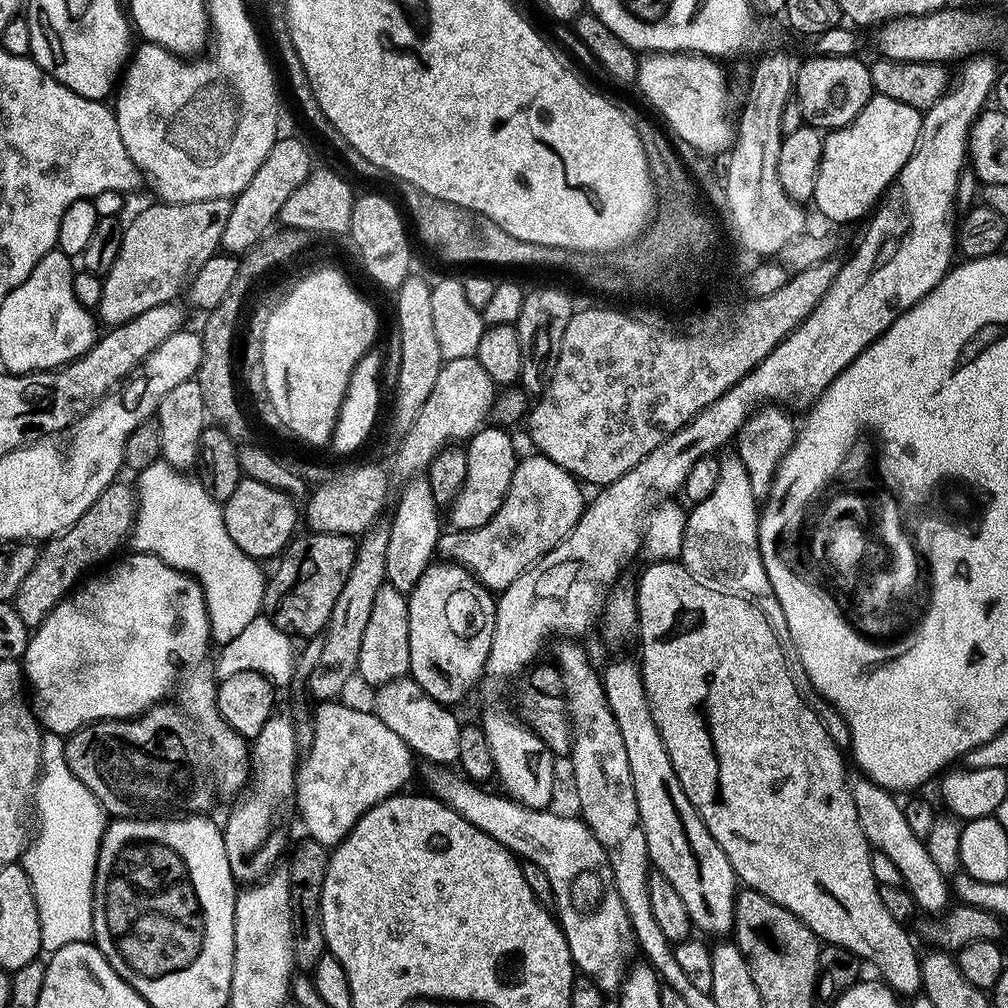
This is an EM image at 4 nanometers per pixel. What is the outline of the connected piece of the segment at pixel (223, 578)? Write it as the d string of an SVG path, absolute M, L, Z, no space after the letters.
M164 459L139 469L138 476L140 484L138 483L136 521L132 523L130 533L130 544L133 544L131 547L137 552L157 556L170 567L193 576L200 583L204 595L211 639L215 643L217 640L217 645L220 646L234 642L234 638L238 638L238 634L242 634L242 630L246 630L246 626L250 626L250 622L261 615L266 587L266 574L264 576L260 570L261 565L238 550L234 538L230 538L230 530L226 530L221 501L215 500L199 479L191 480L187 471L175 468Z

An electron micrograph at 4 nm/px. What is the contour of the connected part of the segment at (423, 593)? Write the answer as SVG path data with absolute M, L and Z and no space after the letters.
M432 562L412 588L407 593L408 600L408 621L410 622L410 666L408 671L411 679L417 680L423 688L436 699L439 704L456 706L459 700L464 700L468 696L468 691L479 682L480 676L485 675L484 664L488 661L490 654L490 642L494 638L494 622L496 621L496 601L497 597L489 589L485 588L467 568L455 562Z

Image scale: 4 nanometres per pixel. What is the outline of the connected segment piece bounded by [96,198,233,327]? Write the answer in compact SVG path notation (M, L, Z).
M212 198L202 202L166 203L155 202L142 209L125 225L122 244L114 264L104 274L104 284L100 292L100 304L96 309L99 319L106 322L107 327L125 324L130 318L175 301L179 293L187 287L194 273L202 268L212 256L217 255L220 248L222 232L226 228L227 219L233 209L233 199Z

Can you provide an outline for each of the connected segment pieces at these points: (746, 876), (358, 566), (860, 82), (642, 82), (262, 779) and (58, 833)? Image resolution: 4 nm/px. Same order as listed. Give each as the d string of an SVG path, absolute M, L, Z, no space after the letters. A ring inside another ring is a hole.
M653 560L645 563L640 572L640 581L635 581L636 590L636 627L640 636L640 677L644 679L644 689L650 702L650 710L654 714L654 722L658 726L658 734L662 734L662 742L666 746L666 754L670 754L670 762L674 762L674 774L678 774L678 782L682 782L682 790L686 790L686 798L698 810L706 830L714 838L714 842L726 854L730 866L736 871L737 881L745 889L760 892L770 898L778 906L793 912L811 930L816 939L828 946L835 946L845 952L851 952L861 961L869 960L897 997L911 998L921 995L922 970L920 969L921 953L912 945L913 937L909 929L899 924L882 902L880 885L874 878L872 869L873 849L868 843L866 834L858 822L858 810L854 810L852 785L849 777L844 777L844 756L841 745L830 738L819 711L815 712L804 701L792 672L788 669L788 660L784 657L784 648L780 645L777 629L766 622L766 614L758 610L746 598L726 594L722 590L710 590L710 586L702 586L686 570L686 566L675 560Z
M373 526L359 537L356 545L356 561L350 570L350 578L346 578L346 586L342 586L342 594L338 594L338 602L334 602L334 610L328 619L328 627L322 635L325 638L321 664L309 678L307 691L316 702L332 702L344 692L344 687L351 682L352 676L358 672L358 654L362 650L362 634L366 634L366 622L370 618L370 609L374 606L374 594L386 583L386 548L389 545L388 528Z
M856 54L815 55L795 69L794 99L801 108L803 123L810 128L831 130L854 122L862 106L866 106L866 102L870 102L870 98L874 95L869 65L863 64Z
M654 52L640 60L640 73L636 84L640 92L660 111L660 116L672 127L672 132L680 140L685 140L689 149L701 154L720 152L734 140L734 124L728 121L728 82L720 69L721 61L711 56L698 56L691 52Z
M281 714L273 715L271 720L266 722L266 726L262 726L262 730L255 736L255 738L251 741L250 744L250 787L239 797L238 803L240 805L237 806L236 809L233 810L232 813L228 816L228 821L223 821L222 831L224 833L224 845L226 846L226 862L230 862L230 870L232 871L232 877L236 879L241 885L247 886L250 884L257 883L264 879L265 876L268 875L269 872L273 871L277 867L276 864L282 857L285 855L286 847L289 845L290 839L288 840L288 832L284 829L284 824L279 820L276 815L280 812L280 807L283 806L284 803L291 801L293 799L295 790L296 790L296 765L298 763L298 751L296 752L296 728L291 724L290 721L287 720L286 717L280 716Z
M48 734L40 742L40 770L34 789L34 816L40 819L40 829L35 829L34 839L25 848L22 863L34 890L34 902L40 919L40 947L45 953L56 952L70 942L92 940L92 891L96 877L98 850L104 837L106 813L99 802L78 782L64 757L65 737Z

